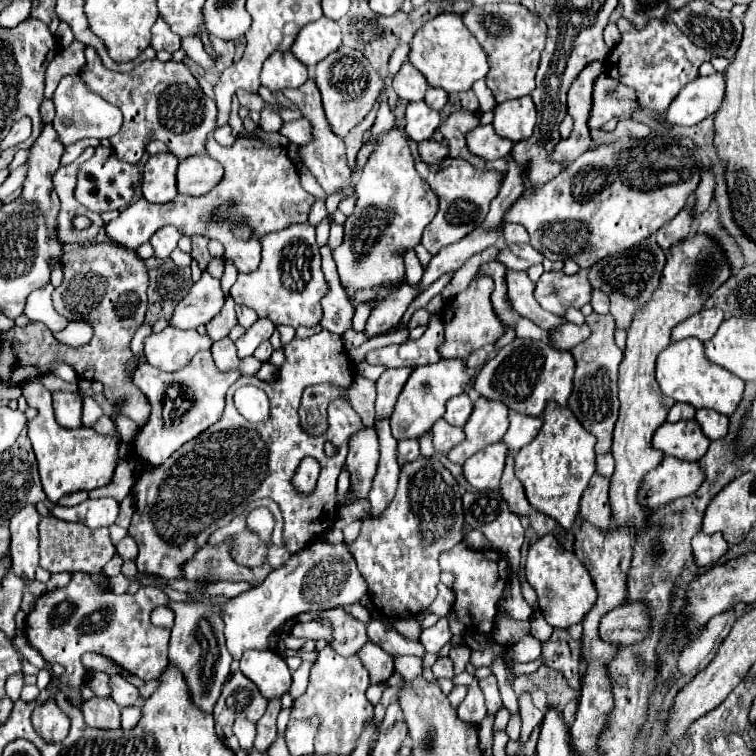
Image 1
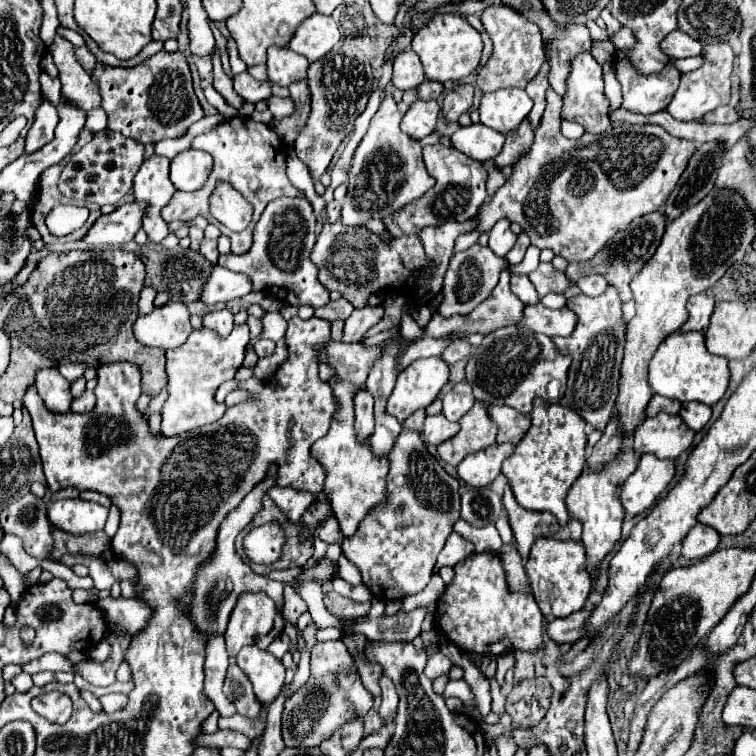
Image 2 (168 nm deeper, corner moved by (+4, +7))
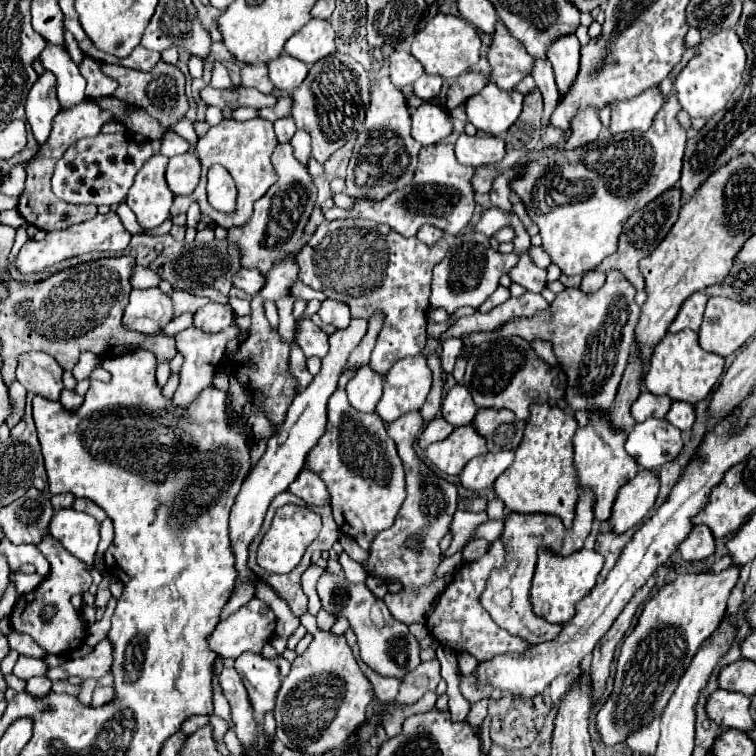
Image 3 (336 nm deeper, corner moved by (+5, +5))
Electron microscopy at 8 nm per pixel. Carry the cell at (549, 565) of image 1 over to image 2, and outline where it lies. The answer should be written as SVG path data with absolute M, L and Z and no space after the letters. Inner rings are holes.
M537 538L535 544L531 546L525 568L533 598L545 616L553 614L555 618L565 618L583 608L585 598L591 592L591 576L585 568L585 550L581 542Z

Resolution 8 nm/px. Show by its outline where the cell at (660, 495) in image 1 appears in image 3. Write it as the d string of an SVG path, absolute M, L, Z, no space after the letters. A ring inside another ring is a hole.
M640 470L616 496L610 524L614 534L624 534L628 528L642 522L652 510L658 496L658 478L648 470Z

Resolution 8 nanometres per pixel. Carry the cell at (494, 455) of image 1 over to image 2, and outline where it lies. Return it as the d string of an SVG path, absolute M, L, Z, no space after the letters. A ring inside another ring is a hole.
M493 444L485 450L473 452L457 466L459 478L465 480L469 486L481 488L489 486L499 474L503 460L513 452L513 444Z

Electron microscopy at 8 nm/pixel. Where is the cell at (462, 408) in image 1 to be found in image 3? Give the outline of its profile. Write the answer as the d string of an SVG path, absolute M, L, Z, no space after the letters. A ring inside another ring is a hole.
M456 384L448 394L446 398L442 400L442 418L446 418L452 426L466 426L472 422L472 418L476 416L476 404L470 396L470 392L462 386L462 384Z

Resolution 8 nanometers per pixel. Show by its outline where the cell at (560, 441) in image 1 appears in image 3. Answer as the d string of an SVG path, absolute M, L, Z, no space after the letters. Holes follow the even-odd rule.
M550 404L530 406L530 418L526 420L524 438L516 448L514 464L494 482L494 492L508 510L518 514L534 512L552 514L558 516L566 528L572 526L574 508L580 496L572 448L572 438L576 430L578 430L576 418L562 412L558 406Z

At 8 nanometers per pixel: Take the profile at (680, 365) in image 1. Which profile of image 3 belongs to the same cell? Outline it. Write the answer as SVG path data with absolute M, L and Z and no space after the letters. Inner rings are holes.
M682 330L678 334L668 332L652 350L650 366L644 376L644 386L658 396L668 396L670 400L682 400L696 404L704 400L724 370L724 358L704 352L698 344L698 334L692 330Z

